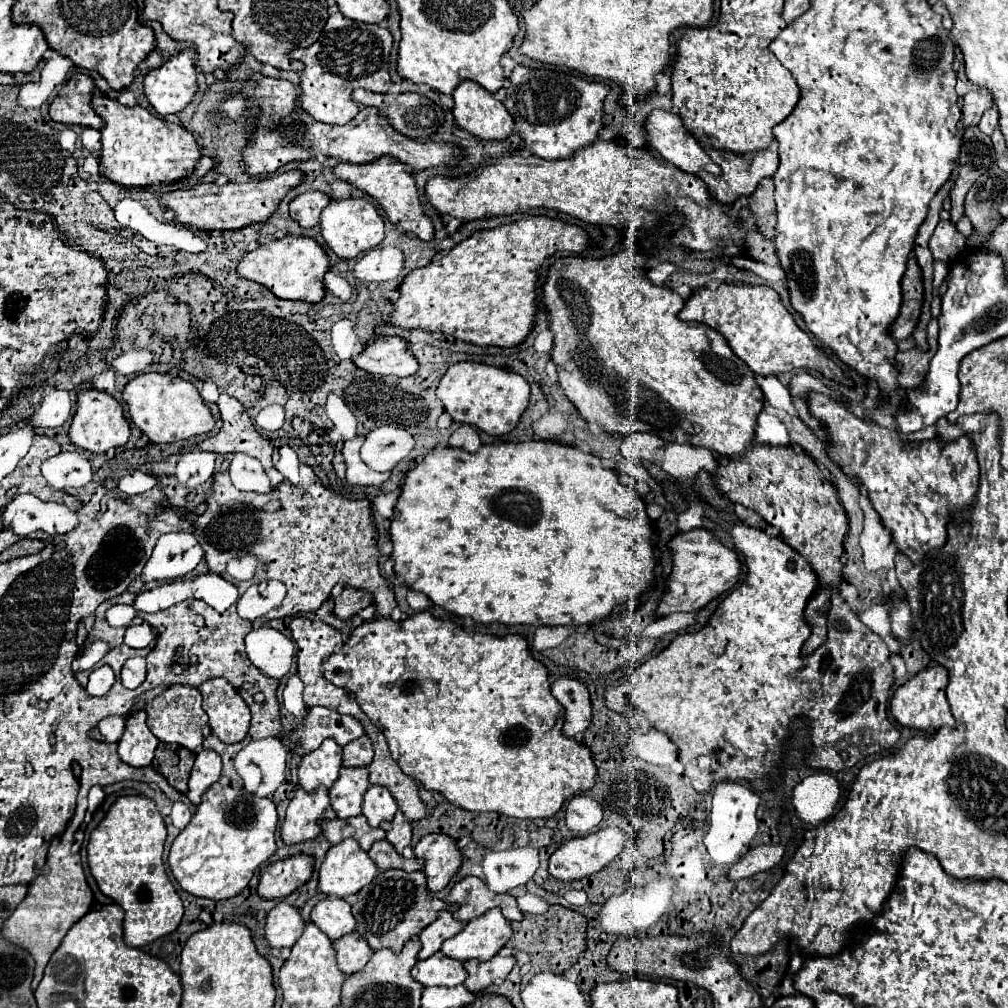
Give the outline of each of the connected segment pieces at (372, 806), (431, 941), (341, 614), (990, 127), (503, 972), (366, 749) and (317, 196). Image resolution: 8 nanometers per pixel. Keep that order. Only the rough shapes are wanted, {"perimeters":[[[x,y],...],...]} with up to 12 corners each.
{"perimeters":[[[371,785],[363,815],[371,827],[393,821],[397,801],[383,785]],[[449,911],[421,931],[421,951],[427,959],[441,949],[445,939],[457,935],[465,921]],[[345,587],[335,599],[335,613],[347,621],[371,605],[371,595]],[[987,109],[979,121],[979,129],[991,135],[999,127],[999,113]],[[495,955],[489,961],[469,959],[463,985],[481,993],[505,981],[515,957]],[[361,735],[343,747],[345,767],[367,767],[373,745]],[[305,191],[289,203],[301,227],[319,223],[319,213],[331,203],[327,193]]]}

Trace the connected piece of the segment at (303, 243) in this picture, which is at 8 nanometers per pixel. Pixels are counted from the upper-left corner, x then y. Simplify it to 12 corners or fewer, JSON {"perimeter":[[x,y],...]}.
{"perimeter":[[285,235],[245,253],[239,277],[279,299],[319,303],[329,259]]}

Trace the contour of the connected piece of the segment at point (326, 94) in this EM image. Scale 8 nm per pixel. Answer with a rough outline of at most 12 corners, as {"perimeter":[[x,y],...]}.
{"perimeter":[[333,13],[303,61],[297,105],[357,115],[353,89],[387,93],[393,37]]}

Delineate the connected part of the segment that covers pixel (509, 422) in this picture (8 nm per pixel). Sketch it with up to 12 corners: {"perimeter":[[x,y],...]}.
{"perimeter":[[459,361],[437,397],[453,421],[489,435],[515,429],[525,377]]}

